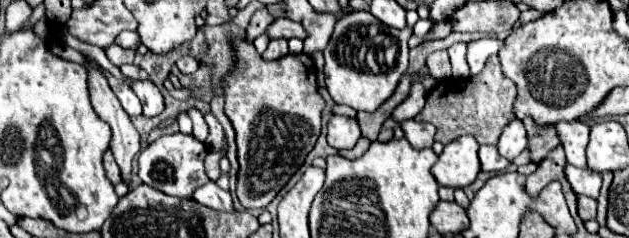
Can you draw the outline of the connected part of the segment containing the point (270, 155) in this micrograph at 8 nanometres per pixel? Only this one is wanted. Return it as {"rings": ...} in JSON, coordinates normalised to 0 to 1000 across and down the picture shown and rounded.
{"rings":[[[370,172],[377,273],[358,340],[358,475],[377,559],[377,828],[390,878],[421,878],[501,618],[517,424],[504,382],[501,273],[491,231],[459,223],[440,256],[421,256],[402,181]]]}

